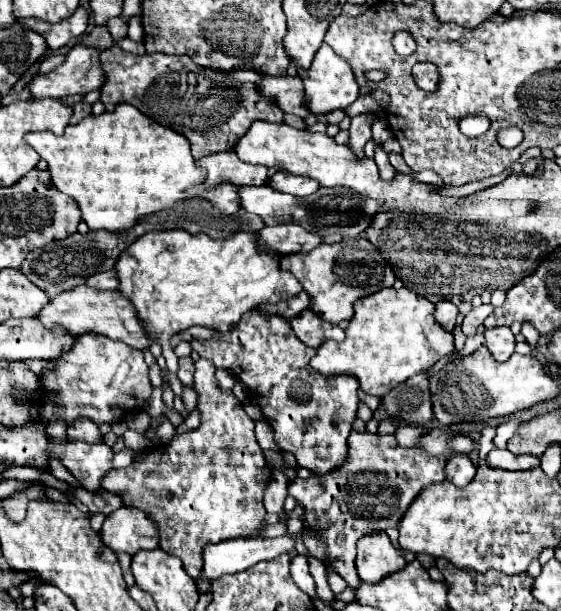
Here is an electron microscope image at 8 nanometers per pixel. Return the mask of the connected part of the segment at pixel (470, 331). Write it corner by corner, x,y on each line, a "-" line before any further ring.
482,305
482,307
478,307
478,309
472,309
472,311
464,317
464,321
462,321
462,325
460,325
462,333
464,333
466,337
476,335
478,325
482,325
482,321
484,321
492,311
494,311
492,305

